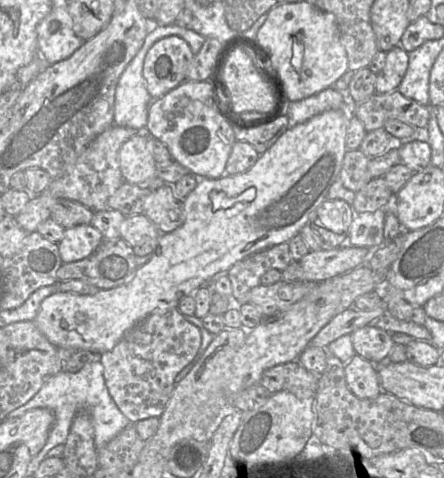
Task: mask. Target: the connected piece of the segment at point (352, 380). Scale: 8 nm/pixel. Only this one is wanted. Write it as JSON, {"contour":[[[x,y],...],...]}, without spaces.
{"contour":[[[358,355],[344,364],[346,384],[357,398],[374,398],[382,391],[375,364]]]}

